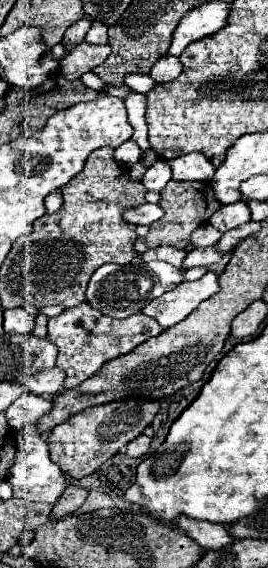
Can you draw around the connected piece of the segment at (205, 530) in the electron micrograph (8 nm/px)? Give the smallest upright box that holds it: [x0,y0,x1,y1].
[179,517,235,551]

